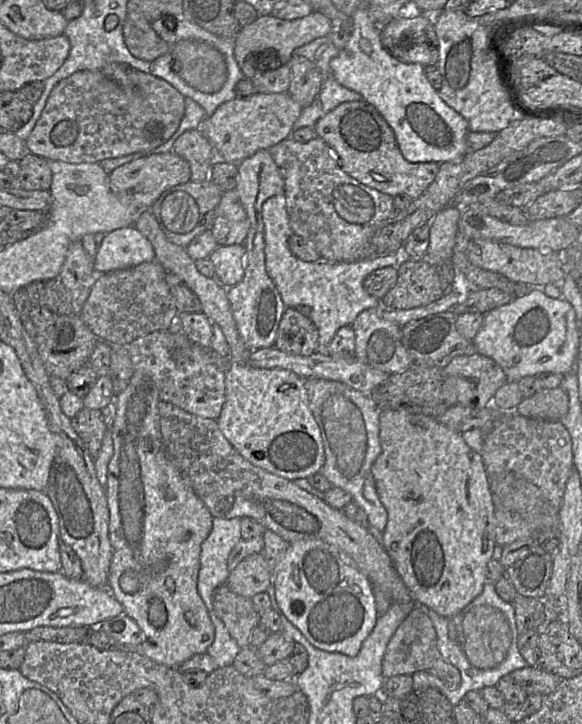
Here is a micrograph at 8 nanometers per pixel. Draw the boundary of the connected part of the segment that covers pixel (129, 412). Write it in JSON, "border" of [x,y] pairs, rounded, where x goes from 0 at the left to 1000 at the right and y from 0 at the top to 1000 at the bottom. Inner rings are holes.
{"border":[[[239,511],[230,512],[218,536],[198,548],[199,572],[191,590],[194,630],[186,641],[182,669],[192,754],[184,812],[211,837],[211,847],[229,855],[247,874],[239,899],[273,917],[306,921],[330,906],[354,901],[368,885],[368,865],[338,816],[345,751],[364,732],[366,714],[285,628],[275,593],[273,557],[266,529],[254,517]],[[263,760],[282,760],[287,782],[261,794],[235,818],[215,818],[206,808],[208,794],[218,787],[239,789],[254,780]]]}

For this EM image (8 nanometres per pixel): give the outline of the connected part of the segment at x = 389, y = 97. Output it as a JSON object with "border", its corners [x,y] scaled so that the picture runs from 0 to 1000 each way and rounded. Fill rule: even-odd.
{"border":[[[619,11],[613,12],[605,18],[600,25],[600,35],[596,36],[600,40],[600,55],[596,57],[593,65],[582,70],[581,76],[567,84],[567,95],[569,95],[569,105],[576,108],[576,110],[589,117],[591,120],[607,124],[617,128],[622,133],[622,137],[641,145],[649,155],[658,160],[658,163],[665,167],[665,170],[674,175],[679,182],[680,193],[687,209],[692,217],[703,224],[747,224],[753,227],[773,224],[773,222],[787,222],[796,215],[804,211],[804,202],[802,202],[802,185],[808,182],[804,175],[802,166],[771,148],[761,137],[756,134],[754,127],[744,122],[739,116],[737,110],[734,109],[729,101],[729,91],[718,87],[694,87],[682,83],[675,79],[656,62],[653,55],[653,35],[648,33],[643,26],[637,23],[634,14],[631,11]],[[622,54],[629,54],[636,59],[636,72],[629,73],[624,72],[619,66],[619,58]]]}

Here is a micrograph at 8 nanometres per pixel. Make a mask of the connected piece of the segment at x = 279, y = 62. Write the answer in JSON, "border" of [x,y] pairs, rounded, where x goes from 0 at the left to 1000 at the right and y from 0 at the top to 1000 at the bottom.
{"border":[[[538,15],[524,23],[507,28],[479,26],[467,19],[445,21],[436,30],[412,37],[404,50],[402,77],[414,94],[418,83],[421,81],[424,86],[430,70],[438,70],[442,79],[450,84],[450,90],[467,97],[491,90],[509,66],[545,52],[564,50],[572,43],[572,39],[572,30],[546,15]]]}

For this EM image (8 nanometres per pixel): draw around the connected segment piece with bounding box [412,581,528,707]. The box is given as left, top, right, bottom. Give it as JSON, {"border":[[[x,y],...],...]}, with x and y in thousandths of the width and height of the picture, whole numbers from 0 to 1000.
{"border":[[[837,802],[830,816],[787,848],[763,852],[746,843],[711,831],[744,859],[751,876],[751,892],[759,909],[780,919],[790,928],[789,948],[770,948],[739,927],[716,927],[708,931],[710,953],[749,950],[756,953],[782,977],[804,954],[825,954],[832,949],[854,948],[857,938],[880,927],[905,921],[890,898],[890,872],[885,840],[866,830],[852,818],[851,804]]]}

